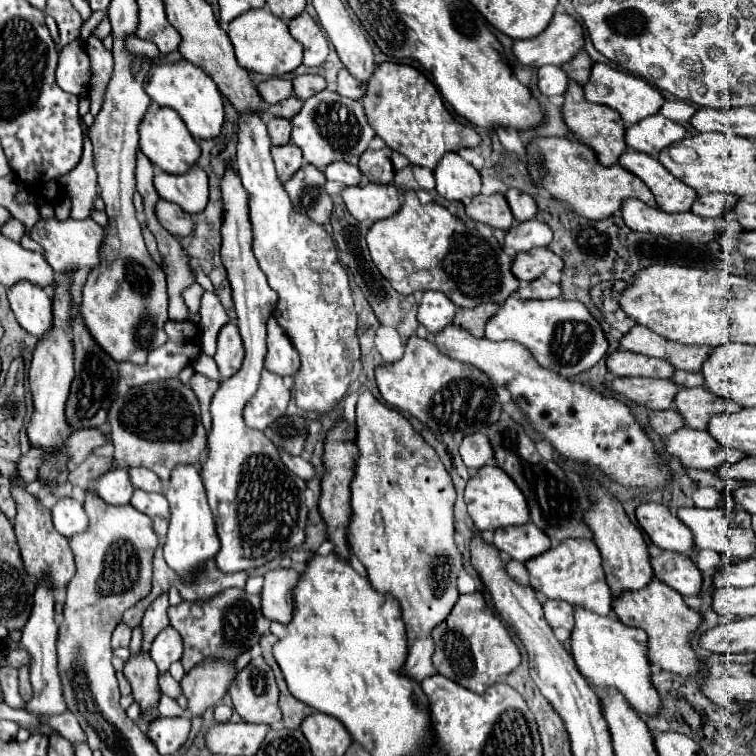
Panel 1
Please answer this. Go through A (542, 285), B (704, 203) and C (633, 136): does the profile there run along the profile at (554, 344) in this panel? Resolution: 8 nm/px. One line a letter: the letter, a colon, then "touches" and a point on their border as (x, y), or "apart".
A: touches (539, 299)
B: apart
C: apart

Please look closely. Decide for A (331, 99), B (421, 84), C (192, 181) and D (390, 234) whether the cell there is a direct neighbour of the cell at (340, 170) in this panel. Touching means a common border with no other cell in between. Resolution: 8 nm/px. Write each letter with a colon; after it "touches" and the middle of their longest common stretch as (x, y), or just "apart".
A: touches (340, 160)
B: apart
C: apart
D: apart

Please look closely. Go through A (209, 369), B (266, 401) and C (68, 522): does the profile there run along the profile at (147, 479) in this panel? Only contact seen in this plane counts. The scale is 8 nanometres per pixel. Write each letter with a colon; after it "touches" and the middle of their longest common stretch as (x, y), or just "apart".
A: apart
B: apart
C: apart

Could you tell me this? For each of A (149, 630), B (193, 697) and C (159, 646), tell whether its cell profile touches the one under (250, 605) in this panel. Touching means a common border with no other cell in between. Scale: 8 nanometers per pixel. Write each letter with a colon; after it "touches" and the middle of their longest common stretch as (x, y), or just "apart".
A: touches (168, 616)
B: touches (210, 659)
C: touches (181, 639)

